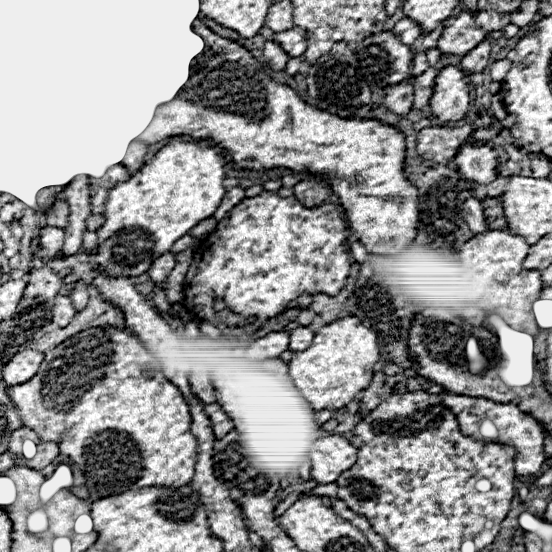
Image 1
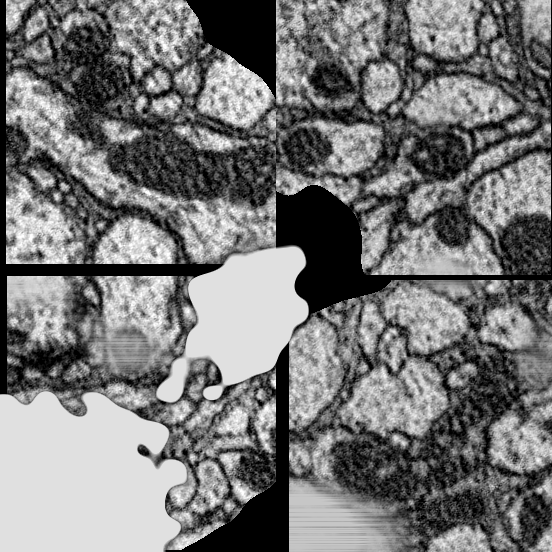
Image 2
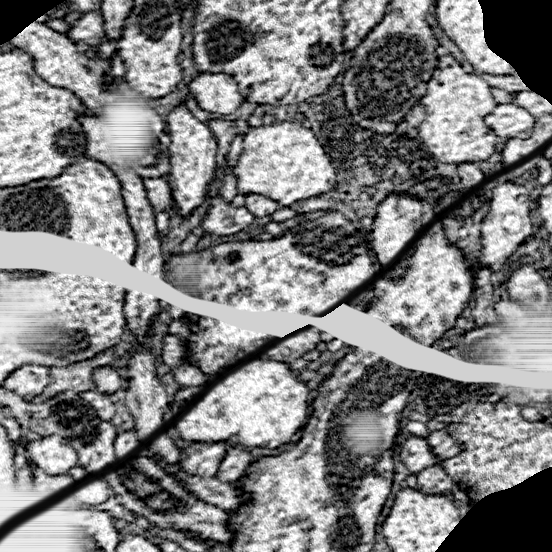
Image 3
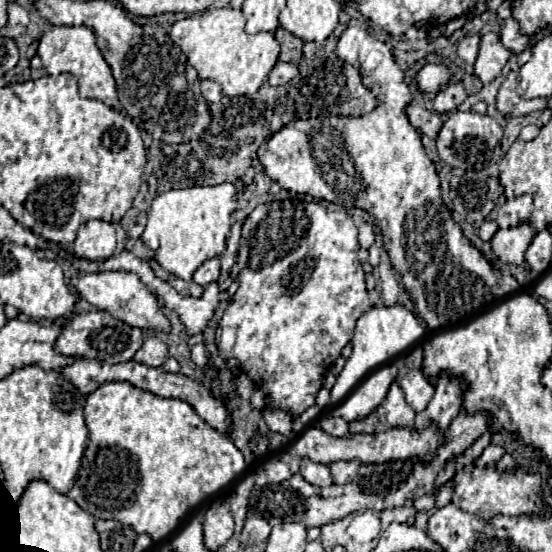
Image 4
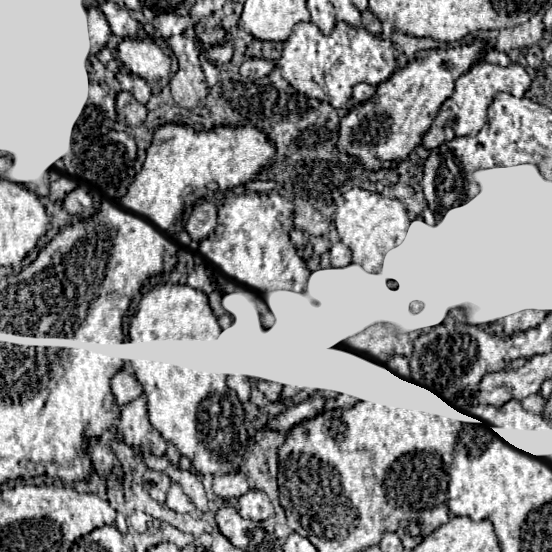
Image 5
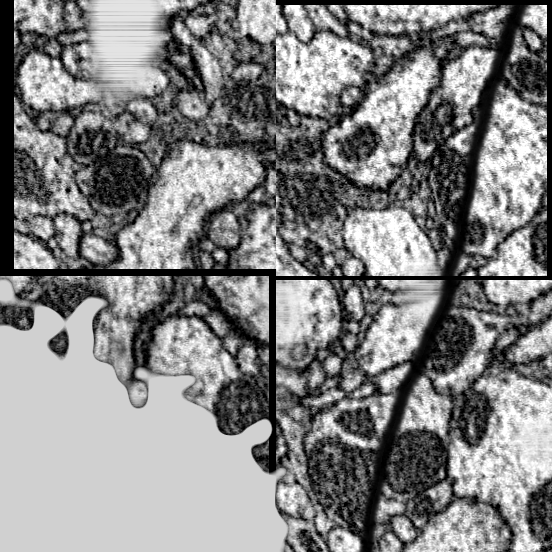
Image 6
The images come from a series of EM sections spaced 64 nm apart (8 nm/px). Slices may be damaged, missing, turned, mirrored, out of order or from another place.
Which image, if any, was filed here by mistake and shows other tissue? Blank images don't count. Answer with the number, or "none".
none

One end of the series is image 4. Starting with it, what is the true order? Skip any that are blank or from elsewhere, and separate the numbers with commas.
4, 3, 2, 1, 5, 6

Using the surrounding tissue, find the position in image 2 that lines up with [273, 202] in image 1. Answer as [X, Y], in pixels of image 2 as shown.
[60, 213]

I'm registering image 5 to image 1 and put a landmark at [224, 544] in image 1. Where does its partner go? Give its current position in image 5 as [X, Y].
[515, 397]

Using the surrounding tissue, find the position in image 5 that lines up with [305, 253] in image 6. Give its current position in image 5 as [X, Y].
[298, 236]

